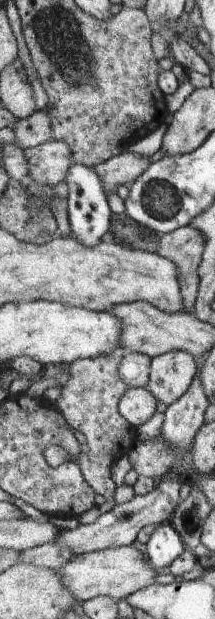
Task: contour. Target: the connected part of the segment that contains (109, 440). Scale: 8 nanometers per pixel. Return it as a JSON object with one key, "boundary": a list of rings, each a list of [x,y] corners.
{"boundary":[[[117,346],[111,354],[105,356],[97,356],[95,358],[77,359],[69,364],[69,380],[68,383],[61,388],[61,395],[55,402],[61,416],[65,418],[73,428],[81,432],[87,440],[87,454],[81,453],[77,458],[80,468],[83,470],[84,476],[88,483],[105,498],[106,502],[113,502],[115,499],[115,482],[111,480],[111,462],[123,454],[127,450],[132,450],[133,446],[133,430],[131,424],[120,412],[120,400],[124,398],[125,392],[128,391],[128,385],[120,376],[120,364],[122,363],[122,348]]]}

